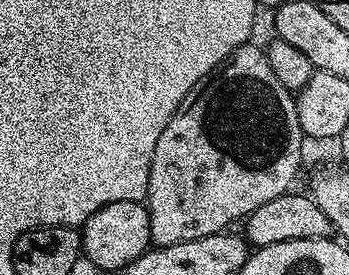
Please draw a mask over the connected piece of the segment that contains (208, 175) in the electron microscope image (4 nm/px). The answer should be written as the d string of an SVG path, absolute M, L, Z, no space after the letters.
M250 42L239 46L227 59L225 59L224 64L209 77L207 83L202 82L189 91L187 98L183 98L183 102L179 106L179 110L176 114L167 122L167 126L163 126L163 134L159 134L159 142L155 142L155 154L151 158L151 166L149 167L149 191L147 193L147 207L149 210L149 239L158 248L163 246L171 246L172 244L178 244L179 242L187 242L188 240L194 240L195 238L207 238L211 234L216 232L226 231L230 226L238 220L238 222L244 221L247 217L252 214L255 210L259 210L259 206L264 206L266 202L271 202L271 198L279 198L283 193L290 191L294 187L293 179L297 176L297 171L301 168L301 140L303 141L303 133L301 127L299 126L299 114L297 113L297 102L294 93L288 92L285 87L283 87L279 78L275 78L275 74L271 70L271 62L267 62L265 57L265 48L259 46L256 48L256 43Z

